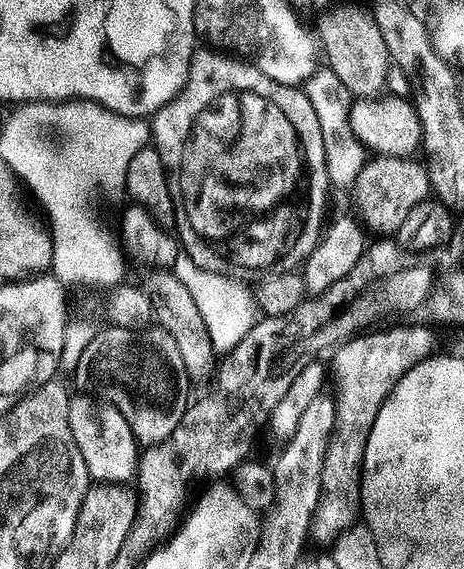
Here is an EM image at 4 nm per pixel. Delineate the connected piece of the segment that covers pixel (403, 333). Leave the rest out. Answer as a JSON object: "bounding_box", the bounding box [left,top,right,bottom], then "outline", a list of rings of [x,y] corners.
{"bounding_box":[309,326,437,543],"outline":[[[391,326],[388,330],[374,330],[350,338],[333,355],[336,376],[333,394],[337,416],[321,472],[323,494],[319,498],[309,531],[314,541],[316,538],[319,542],[330,543],[356,521],[359,468],[363,463],[365,440],[373,420],[405,371],[432,357],[437,350],[435,334],[427,326]]]}

